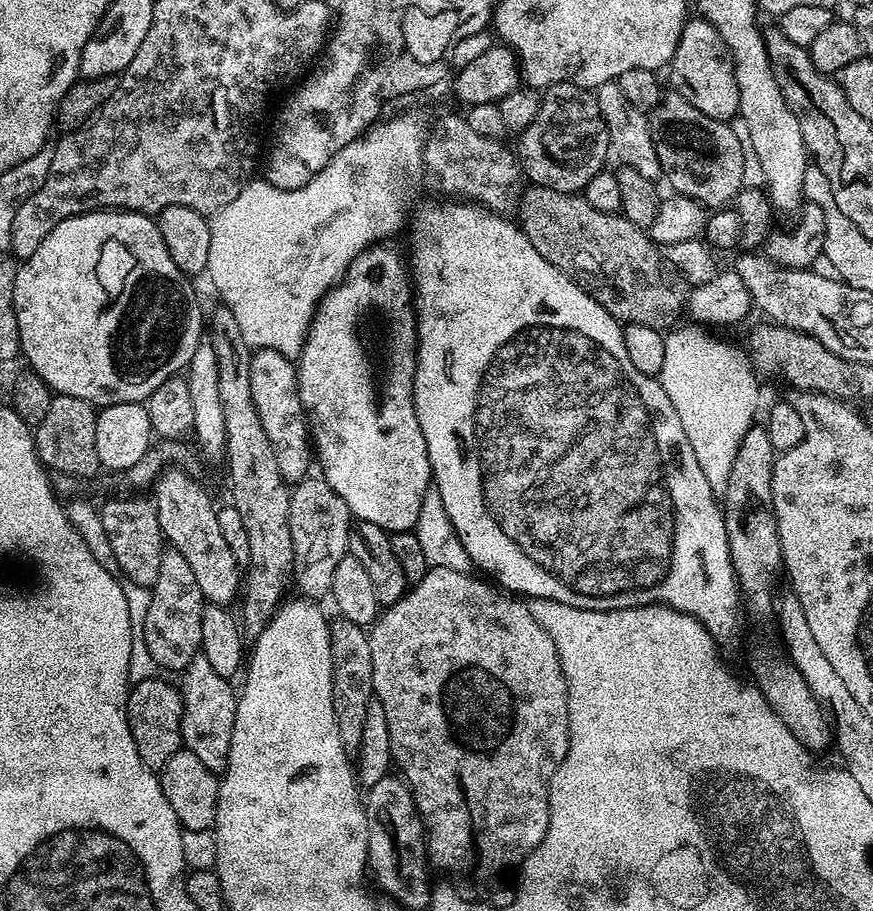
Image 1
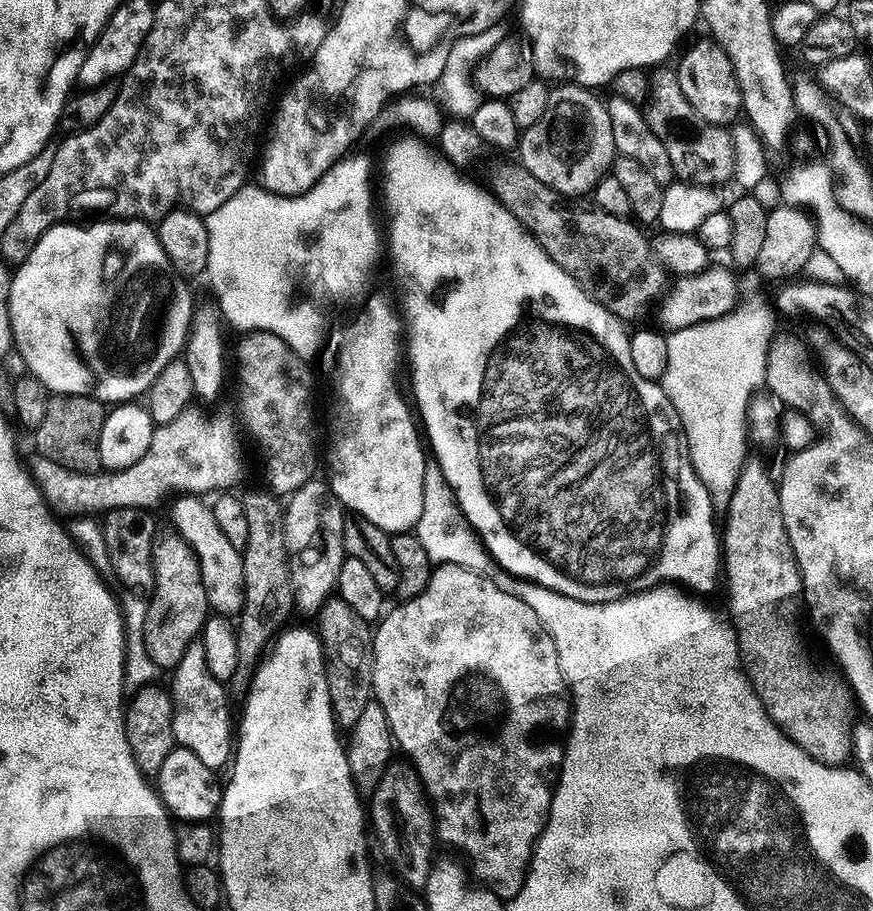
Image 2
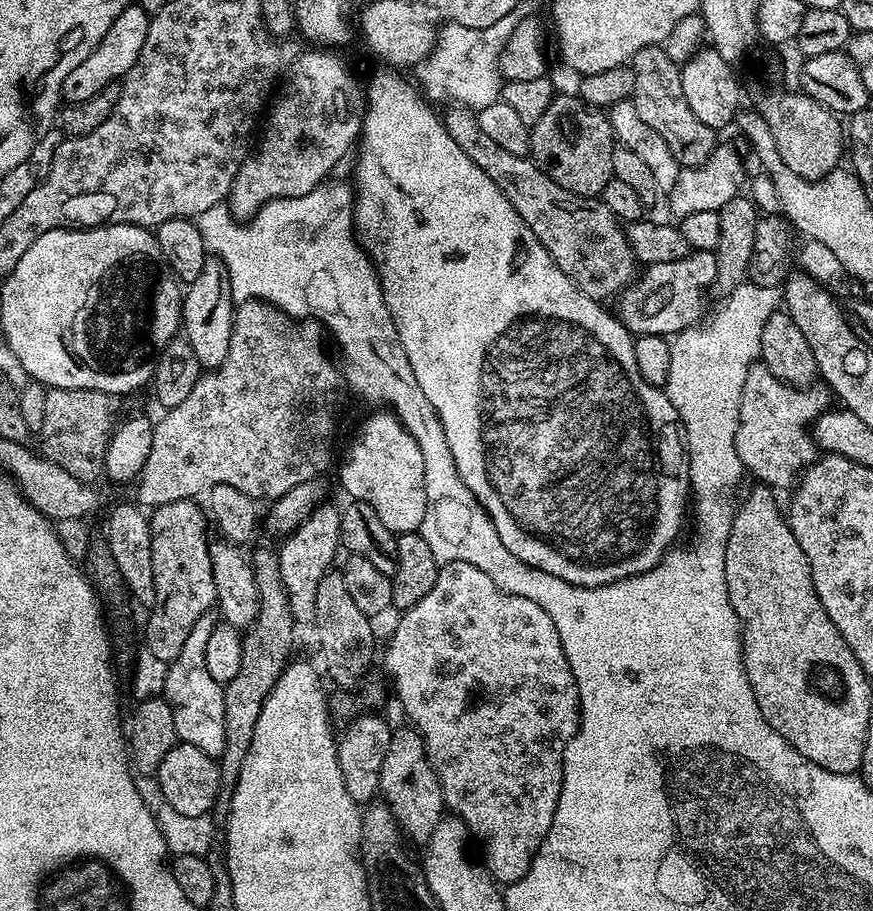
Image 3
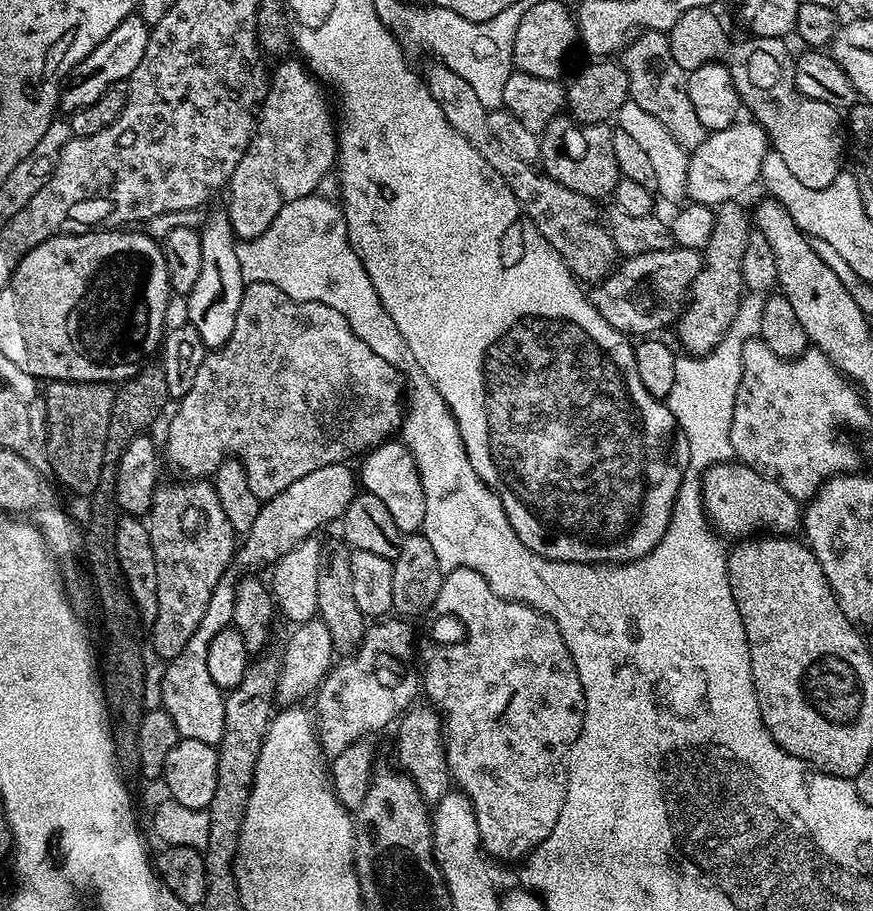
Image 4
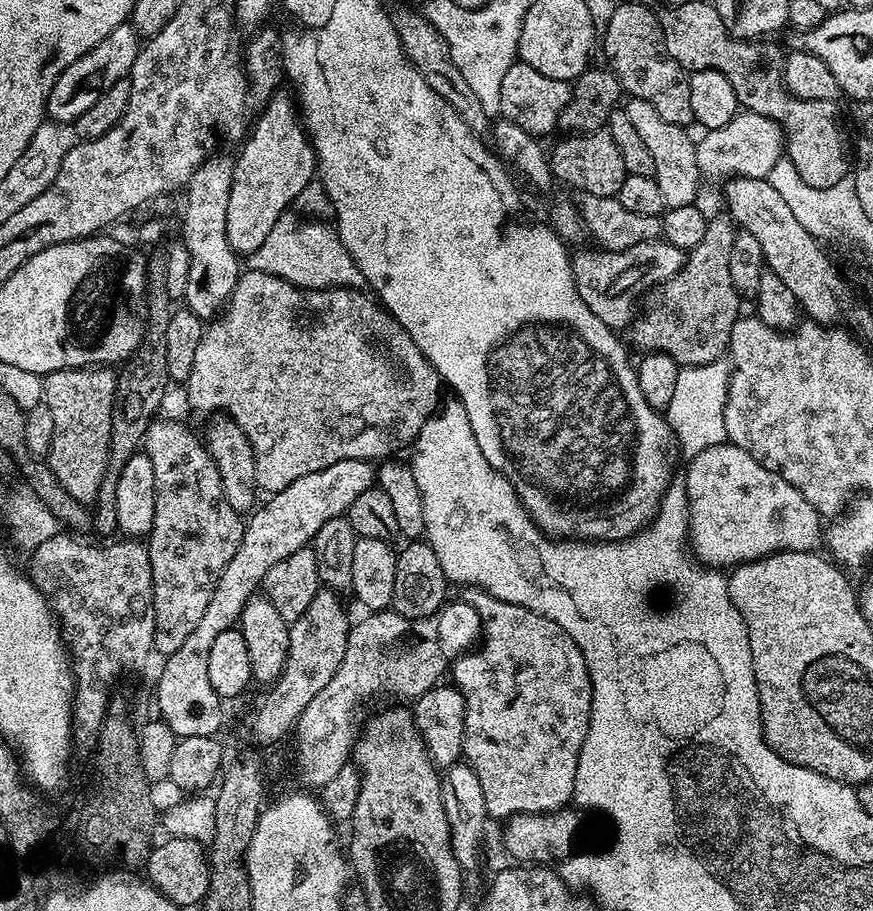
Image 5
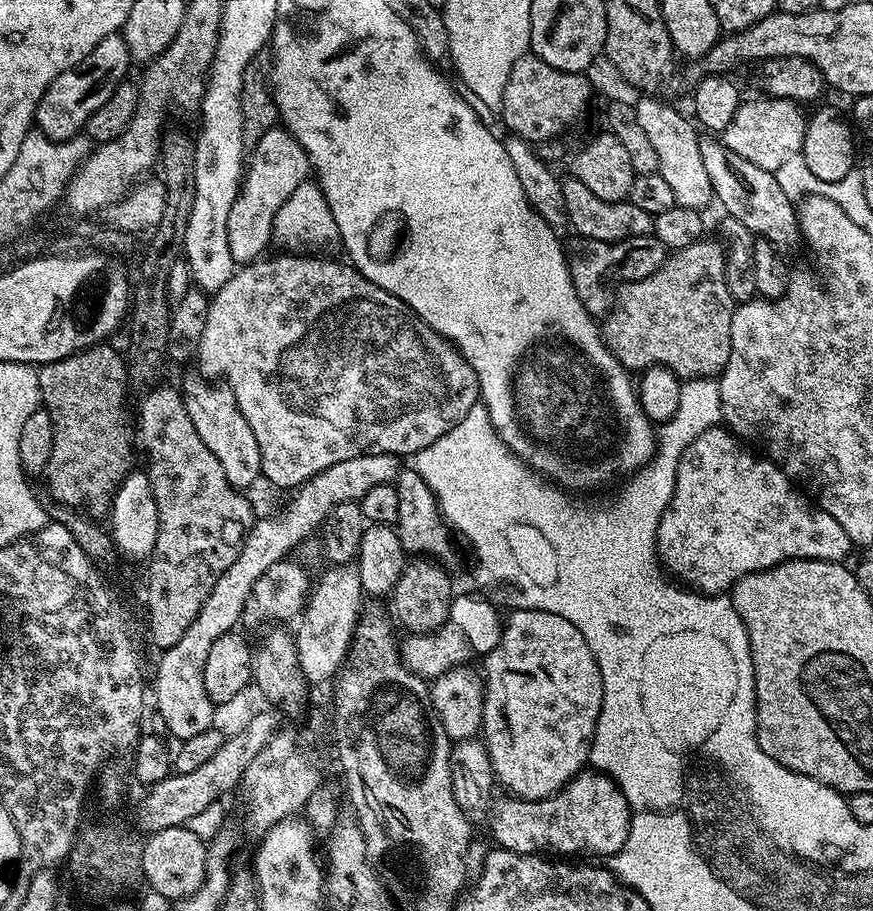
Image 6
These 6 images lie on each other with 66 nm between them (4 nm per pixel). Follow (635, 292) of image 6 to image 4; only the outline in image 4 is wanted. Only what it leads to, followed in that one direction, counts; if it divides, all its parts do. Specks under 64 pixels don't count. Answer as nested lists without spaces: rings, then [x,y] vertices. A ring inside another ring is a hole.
[[[728,200],[715,209],[714,234],[706,249],[706,263],[692,280],[690,295],[684,312],[679,313],[680,344],[689,356],[705,356],[727,334],[729,326],[740,309],[740,301],[745,295],[742,278],[742,254],[746,254],[746,242],[750,231],[750,212],[736,200]]]

